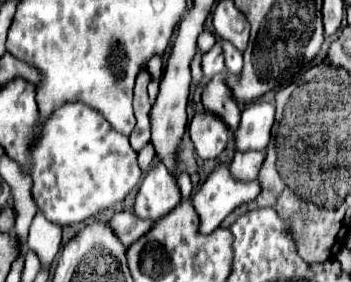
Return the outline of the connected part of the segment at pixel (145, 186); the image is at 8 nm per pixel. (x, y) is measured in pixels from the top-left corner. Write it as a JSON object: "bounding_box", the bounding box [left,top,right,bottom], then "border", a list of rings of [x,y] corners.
{"bounding_box":[134,164,180,222],"border":[[[156,164],[142,180],[134,200],[134,214],[156,222],[166,216],[180,202],[180,190],[176,178],[166,170],[164,164]]]}

